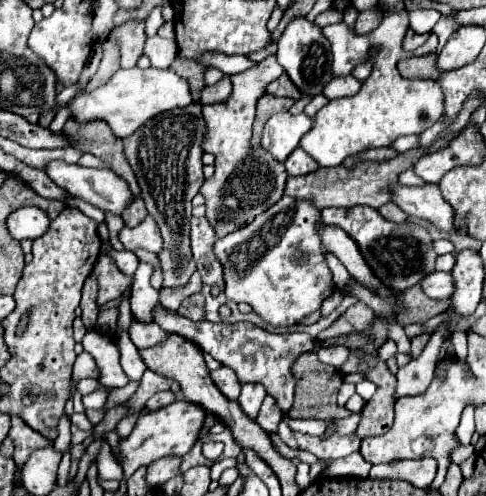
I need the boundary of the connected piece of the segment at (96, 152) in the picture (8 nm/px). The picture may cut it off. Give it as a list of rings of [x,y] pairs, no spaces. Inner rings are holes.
[[[69,118],[63,132],[81,140],[75,144],[81,152],[91,152],[97,158],[115,158],[115,174],[119,174],[129,184],[133,194],[139,196],[139,186],[125,158],[122,140],[107,130],[107,122],[83,122],[83,126],[79,126],[75,118]]]

